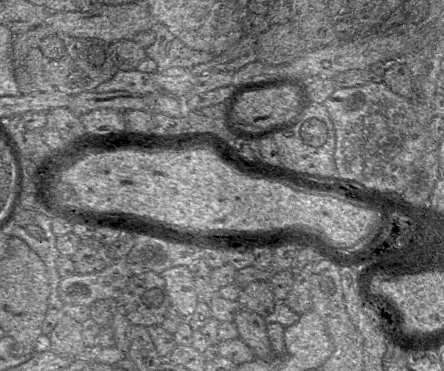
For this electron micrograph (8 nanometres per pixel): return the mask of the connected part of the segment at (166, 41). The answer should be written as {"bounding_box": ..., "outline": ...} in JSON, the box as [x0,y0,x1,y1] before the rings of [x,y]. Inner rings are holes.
{"bounding_box":[146,24,213,71],"outline":[[[154,24],[154,43],[146,48],[147,58],[157,65],[157,71],[170,68],[192,69],[213,59],[213,55],[188,48],[162,24]]]}

